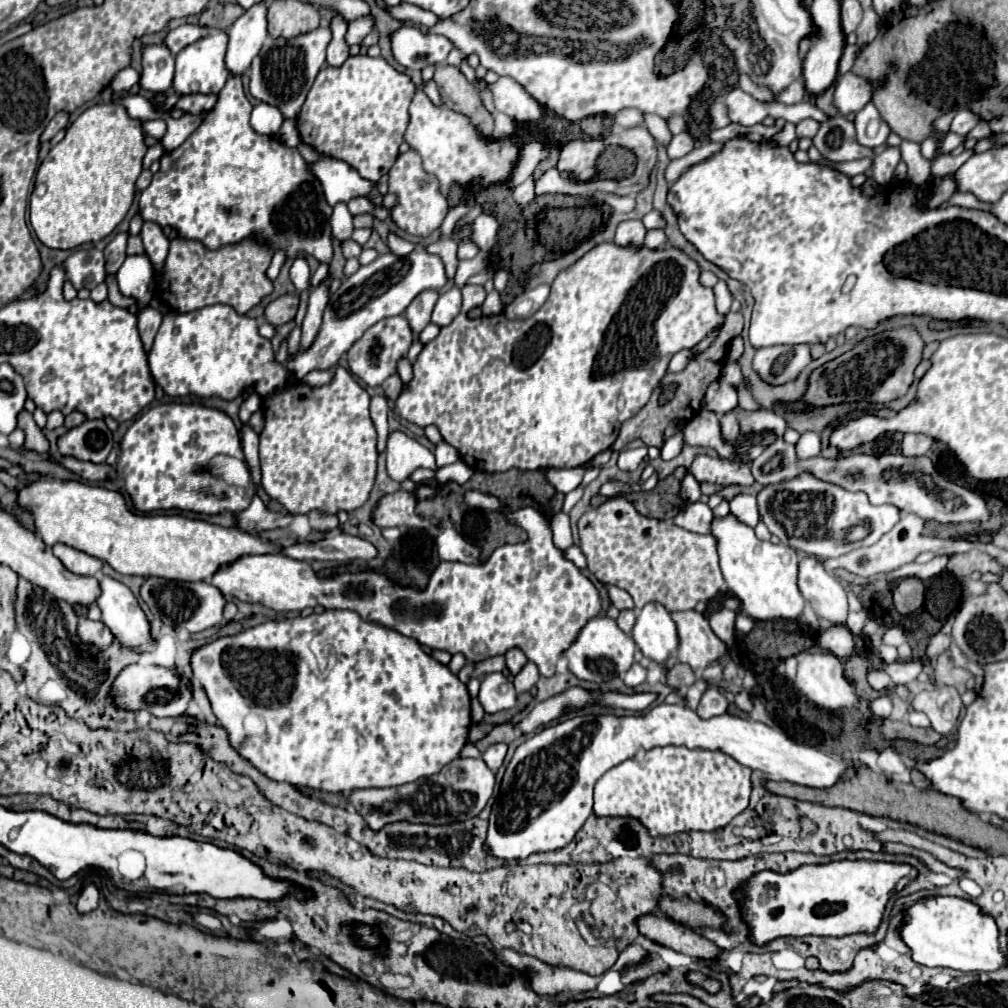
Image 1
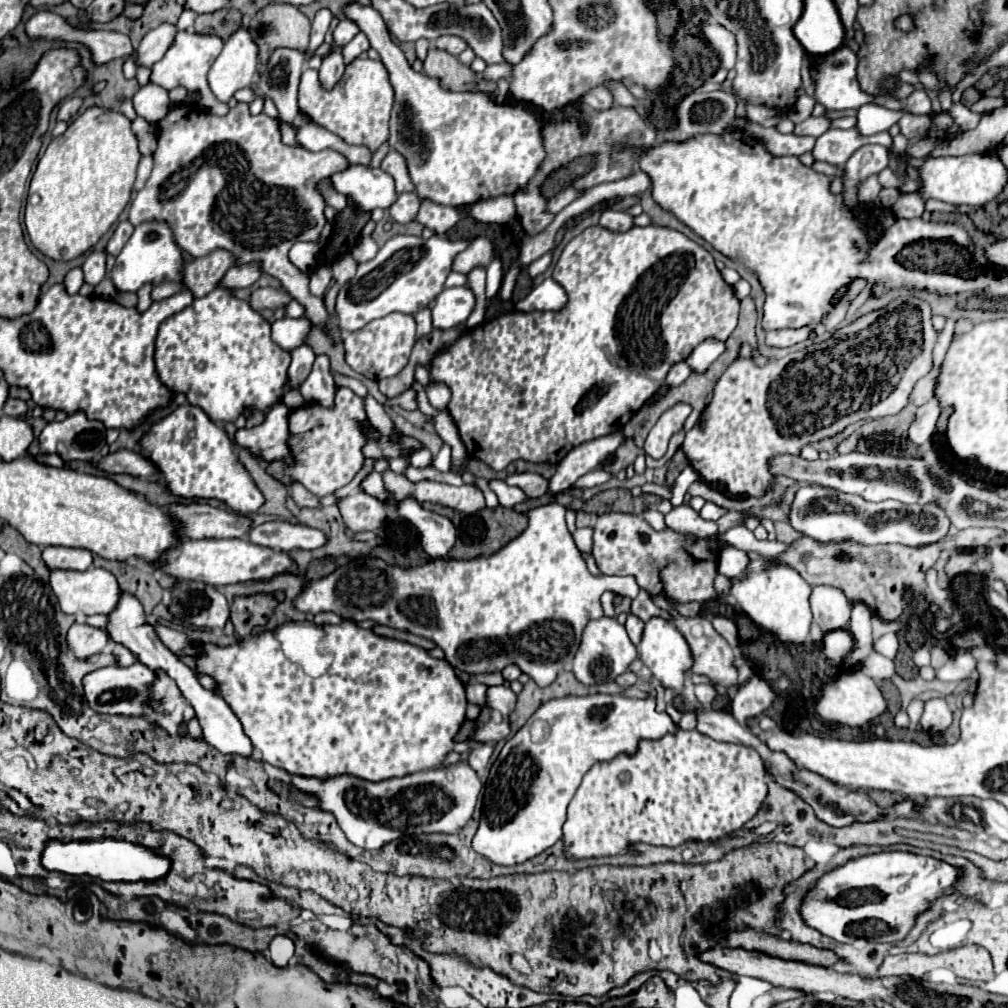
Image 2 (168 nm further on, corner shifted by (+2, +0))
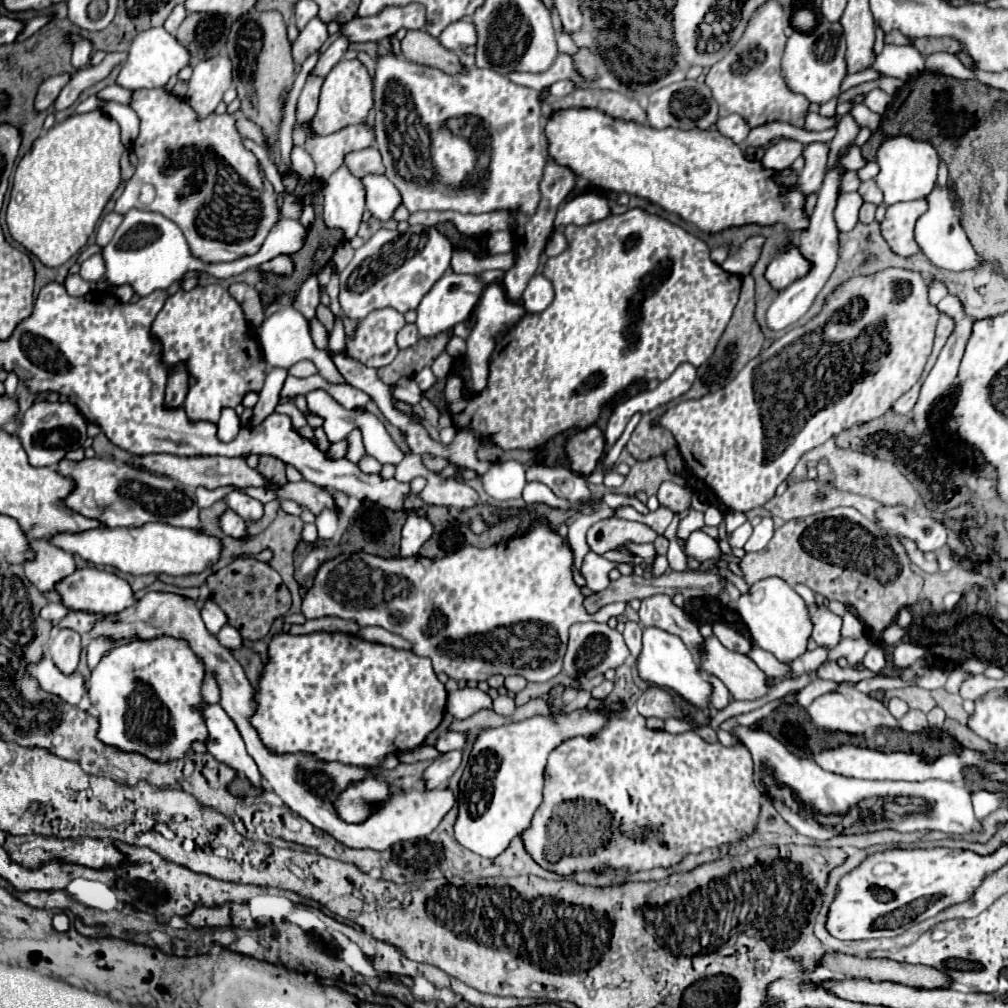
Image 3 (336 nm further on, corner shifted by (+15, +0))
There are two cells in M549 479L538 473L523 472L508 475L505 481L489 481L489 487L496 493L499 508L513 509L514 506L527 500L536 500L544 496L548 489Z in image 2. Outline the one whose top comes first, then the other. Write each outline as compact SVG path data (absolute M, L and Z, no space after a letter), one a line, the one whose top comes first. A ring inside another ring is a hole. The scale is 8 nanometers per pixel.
M523 472L508 475L505 482L508 486L522 489L527 500L536 500L546 493L549 479L540 476L538 473Z
M492 480L489 481L489 487L496 493L498 498L499 508L513 509L514 506L526 501L524 491L518 487L508 486L505 481Z

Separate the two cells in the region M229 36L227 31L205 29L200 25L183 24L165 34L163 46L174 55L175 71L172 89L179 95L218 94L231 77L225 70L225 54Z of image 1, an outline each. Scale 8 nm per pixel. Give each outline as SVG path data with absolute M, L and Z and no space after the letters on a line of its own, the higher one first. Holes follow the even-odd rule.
M186 23L168 31L163 40L163 46L169 50L169 53L176 55L188 44L192 44L192 42L200 40L204 35L208 35L209 31L203 26Z
M211 29L208 35L188 44L178 54L174 55L175 71L171 91L182 96L197 93L218 94L221 92L231 77L228 70L225 70L228 39L227 31Z

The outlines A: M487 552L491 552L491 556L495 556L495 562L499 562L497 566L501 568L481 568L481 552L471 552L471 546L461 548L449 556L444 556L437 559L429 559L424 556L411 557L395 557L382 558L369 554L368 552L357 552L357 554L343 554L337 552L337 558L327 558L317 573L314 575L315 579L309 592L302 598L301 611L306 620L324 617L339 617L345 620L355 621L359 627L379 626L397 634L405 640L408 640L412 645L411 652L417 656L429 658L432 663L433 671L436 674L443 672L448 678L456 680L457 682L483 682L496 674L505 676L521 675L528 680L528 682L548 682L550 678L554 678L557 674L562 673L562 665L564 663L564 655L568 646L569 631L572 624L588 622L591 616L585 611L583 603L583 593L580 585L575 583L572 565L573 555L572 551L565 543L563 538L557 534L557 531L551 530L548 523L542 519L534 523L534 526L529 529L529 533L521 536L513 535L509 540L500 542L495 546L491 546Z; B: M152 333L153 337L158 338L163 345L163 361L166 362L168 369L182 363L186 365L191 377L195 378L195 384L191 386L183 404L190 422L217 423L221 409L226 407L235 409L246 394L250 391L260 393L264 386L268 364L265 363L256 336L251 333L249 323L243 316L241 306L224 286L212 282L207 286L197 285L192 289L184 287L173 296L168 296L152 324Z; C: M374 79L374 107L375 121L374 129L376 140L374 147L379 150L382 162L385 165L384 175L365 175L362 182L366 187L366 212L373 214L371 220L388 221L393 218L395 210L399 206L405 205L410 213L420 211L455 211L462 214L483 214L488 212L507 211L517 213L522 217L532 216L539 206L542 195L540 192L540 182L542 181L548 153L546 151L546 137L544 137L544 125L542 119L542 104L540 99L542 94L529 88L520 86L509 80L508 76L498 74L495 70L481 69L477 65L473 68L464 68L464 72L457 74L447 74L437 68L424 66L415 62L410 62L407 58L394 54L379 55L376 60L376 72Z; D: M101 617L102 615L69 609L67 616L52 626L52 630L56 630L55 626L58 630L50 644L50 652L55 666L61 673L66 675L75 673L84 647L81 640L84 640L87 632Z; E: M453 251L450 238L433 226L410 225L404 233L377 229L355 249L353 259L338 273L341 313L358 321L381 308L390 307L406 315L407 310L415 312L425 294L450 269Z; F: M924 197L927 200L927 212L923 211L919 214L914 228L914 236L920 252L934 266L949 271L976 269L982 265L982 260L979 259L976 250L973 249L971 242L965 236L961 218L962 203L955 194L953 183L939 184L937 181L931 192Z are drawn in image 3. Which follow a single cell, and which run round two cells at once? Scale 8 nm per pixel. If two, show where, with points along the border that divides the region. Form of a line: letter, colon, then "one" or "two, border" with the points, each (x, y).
A: one
B: one
C: two, border (383, 175), (398, 190), (402, 204)
D: two, border (58, 629), (72, 628), (84, 636)
E: one
F: one

